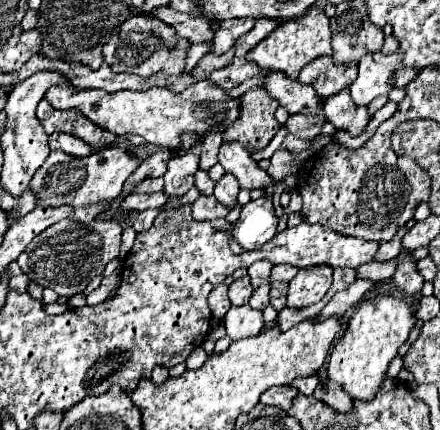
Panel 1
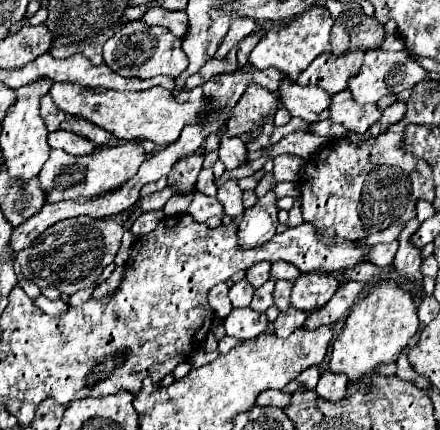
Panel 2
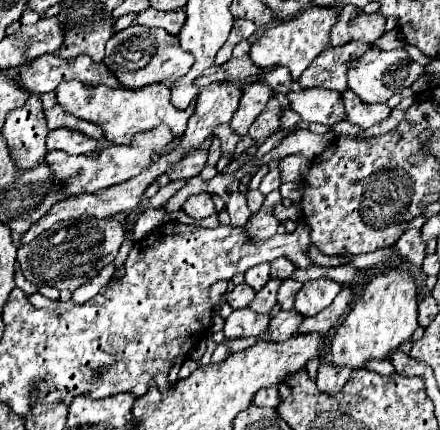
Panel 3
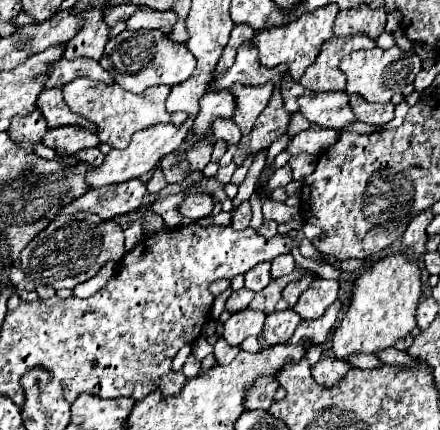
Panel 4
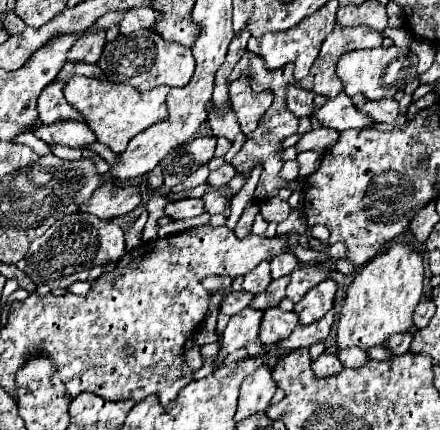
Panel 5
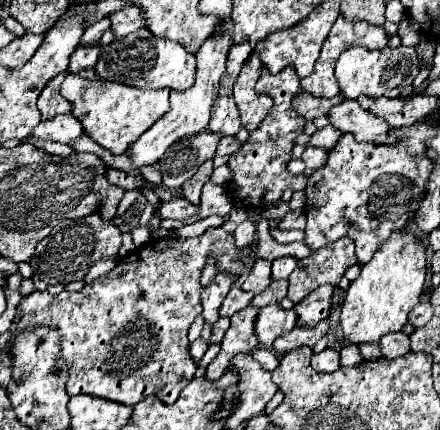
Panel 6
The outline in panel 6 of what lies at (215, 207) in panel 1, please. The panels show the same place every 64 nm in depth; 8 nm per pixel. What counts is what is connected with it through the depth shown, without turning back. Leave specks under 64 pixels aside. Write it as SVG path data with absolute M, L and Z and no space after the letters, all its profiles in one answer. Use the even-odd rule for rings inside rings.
M174 198L170 202L162 202L160 206L160 218L172 218L172 220L186 220L194 216L200 210L200 206L188 202L186 198Z

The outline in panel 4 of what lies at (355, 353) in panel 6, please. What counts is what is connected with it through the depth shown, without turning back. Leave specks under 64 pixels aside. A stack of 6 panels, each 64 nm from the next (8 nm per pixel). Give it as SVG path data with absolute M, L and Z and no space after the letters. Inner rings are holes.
M358 352L348 360L351 367L373 369L384 365L375 355Z

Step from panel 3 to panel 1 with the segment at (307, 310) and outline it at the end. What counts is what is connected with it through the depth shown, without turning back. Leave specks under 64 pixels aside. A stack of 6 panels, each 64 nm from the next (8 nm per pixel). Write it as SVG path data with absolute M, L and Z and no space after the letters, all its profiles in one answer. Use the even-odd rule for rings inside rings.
M300 268L288 284L288 306L304 308L318 302L332 282L332 268Z

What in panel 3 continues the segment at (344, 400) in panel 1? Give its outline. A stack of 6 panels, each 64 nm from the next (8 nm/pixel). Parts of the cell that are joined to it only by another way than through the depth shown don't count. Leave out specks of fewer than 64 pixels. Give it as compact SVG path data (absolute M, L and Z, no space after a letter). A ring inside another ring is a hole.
M322 364L318 368L318 376L316 376L316 386L320 388L320 392L324 394L336 394L340 392L340 388L344 388L346 380L350 376L348 368L334 368L332 364Z

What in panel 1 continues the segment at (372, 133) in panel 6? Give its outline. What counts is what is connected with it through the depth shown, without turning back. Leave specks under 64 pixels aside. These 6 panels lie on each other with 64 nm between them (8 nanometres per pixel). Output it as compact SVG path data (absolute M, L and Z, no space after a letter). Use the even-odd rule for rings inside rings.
M270 70L264 76L262 88L274 100L278 100L280 106L284 106L290 114L316 112L318 104L322 102L322 98L314 92L314 88L310 88L308 84L300 84L298 80L292 80L284 76L284 72L276 72L276 70Z

